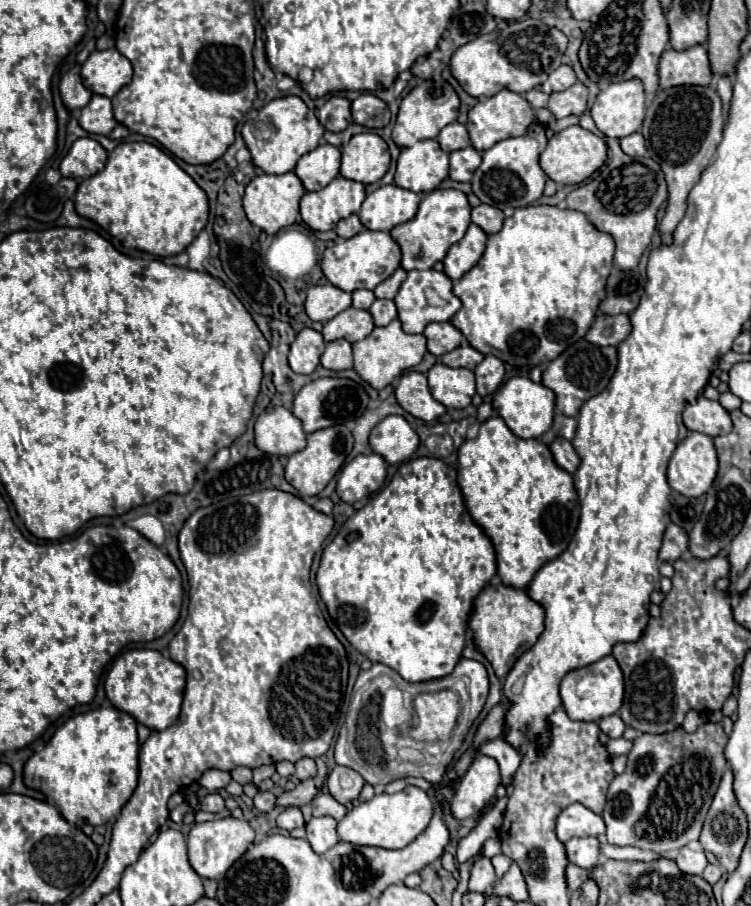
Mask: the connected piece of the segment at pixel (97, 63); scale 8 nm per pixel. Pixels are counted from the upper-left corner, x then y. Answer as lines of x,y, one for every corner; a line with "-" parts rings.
117,49
93,51
81,67
83,85
91,93
113,97
133,77
133,67

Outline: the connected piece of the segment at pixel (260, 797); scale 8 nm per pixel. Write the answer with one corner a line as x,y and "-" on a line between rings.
259,791
259,793
255,795
255,799
253,799
253,801
255,801
255,807
257,807
259,811
265,811
265,813
267,813
267,811
271,811
271,809
275,807
275,795
273,795
273,793
269,793
269,791
265,791
265,793
261,793
261,791

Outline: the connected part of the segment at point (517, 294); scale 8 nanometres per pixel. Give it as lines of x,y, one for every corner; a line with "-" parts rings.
529,205
517,209
505,219
499,233
489,235
487,249
477,265
453,283
453,291
463,301
463,307
453,315
451,323
483,355
489,355
493,349
501,361
515,367
549,363
569,345
585,337
591,327
599,299
605,297
605,281
613,267
613,251
613,237
597,231
579,211
551,205

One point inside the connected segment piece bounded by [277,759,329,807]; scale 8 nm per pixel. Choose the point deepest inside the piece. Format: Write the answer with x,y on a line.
304,792

